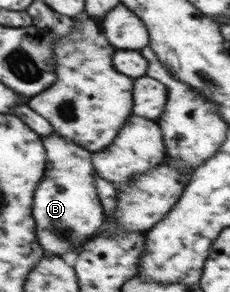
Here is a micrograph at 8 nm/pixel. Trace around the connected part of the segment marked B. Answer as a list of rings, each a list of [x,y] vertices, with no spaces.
[[[57,133],[42,138],[47,165],[43,181],[34,191],[33,217],[35,233],[45,252],[61,256],[79,252],[99,231],[105,219],[104,207],[96,188],[96,173],[91,163],[92,153]]]

